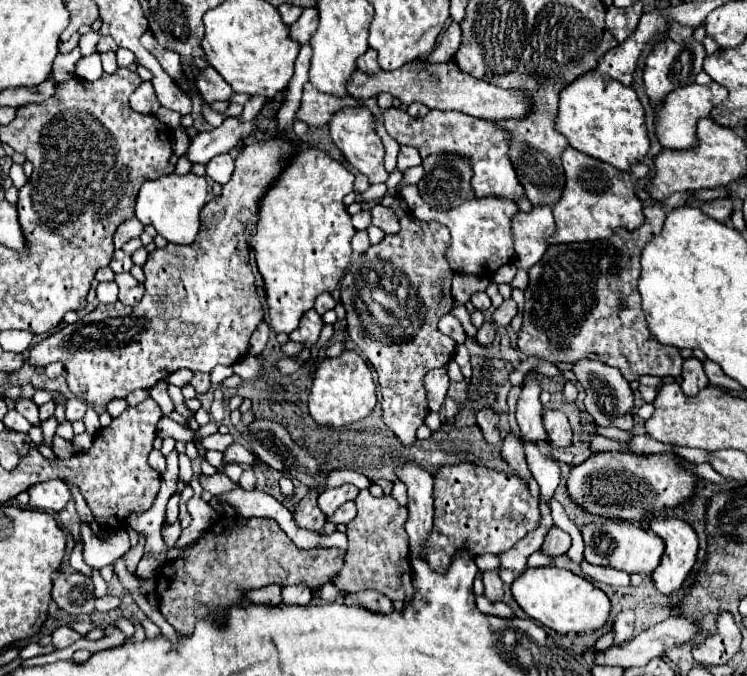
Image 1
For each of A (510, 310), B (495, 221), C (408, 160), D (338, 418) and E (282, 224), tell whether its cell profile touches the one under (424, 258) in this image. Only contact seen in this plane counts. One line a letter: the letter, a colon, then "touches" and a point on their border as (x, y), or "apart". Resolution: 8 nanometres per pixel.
A: apart
B: touches (449, 238)
C: apart
D: touches (365, 359)
E: touches (346, 270)

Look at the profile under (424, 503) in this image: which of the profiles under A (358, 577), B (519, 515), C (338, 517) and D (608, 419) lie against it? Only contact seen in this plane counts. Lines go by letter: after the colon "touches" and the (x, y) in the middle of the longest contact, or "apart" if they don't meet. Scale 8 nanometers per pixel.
A: touches (407, 532)
B: touches (432, 517)
C: apart
D: apart

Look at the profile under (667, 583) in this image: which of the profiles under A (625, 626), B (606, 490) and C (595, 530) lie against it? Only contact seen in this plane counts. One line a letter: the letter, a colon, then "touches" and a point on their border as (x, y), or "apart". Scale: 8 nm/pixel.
A: apart
B: touches (656, 514)
C: touches (663, 548)

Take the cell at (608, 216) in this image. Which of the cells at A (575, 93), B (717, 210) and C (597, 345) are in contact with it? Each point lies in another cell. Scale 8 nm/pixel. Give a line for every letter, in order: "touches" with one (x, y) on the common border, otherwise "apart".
A: touches (603, 161)
B: apart
C: touches (603, 238)

